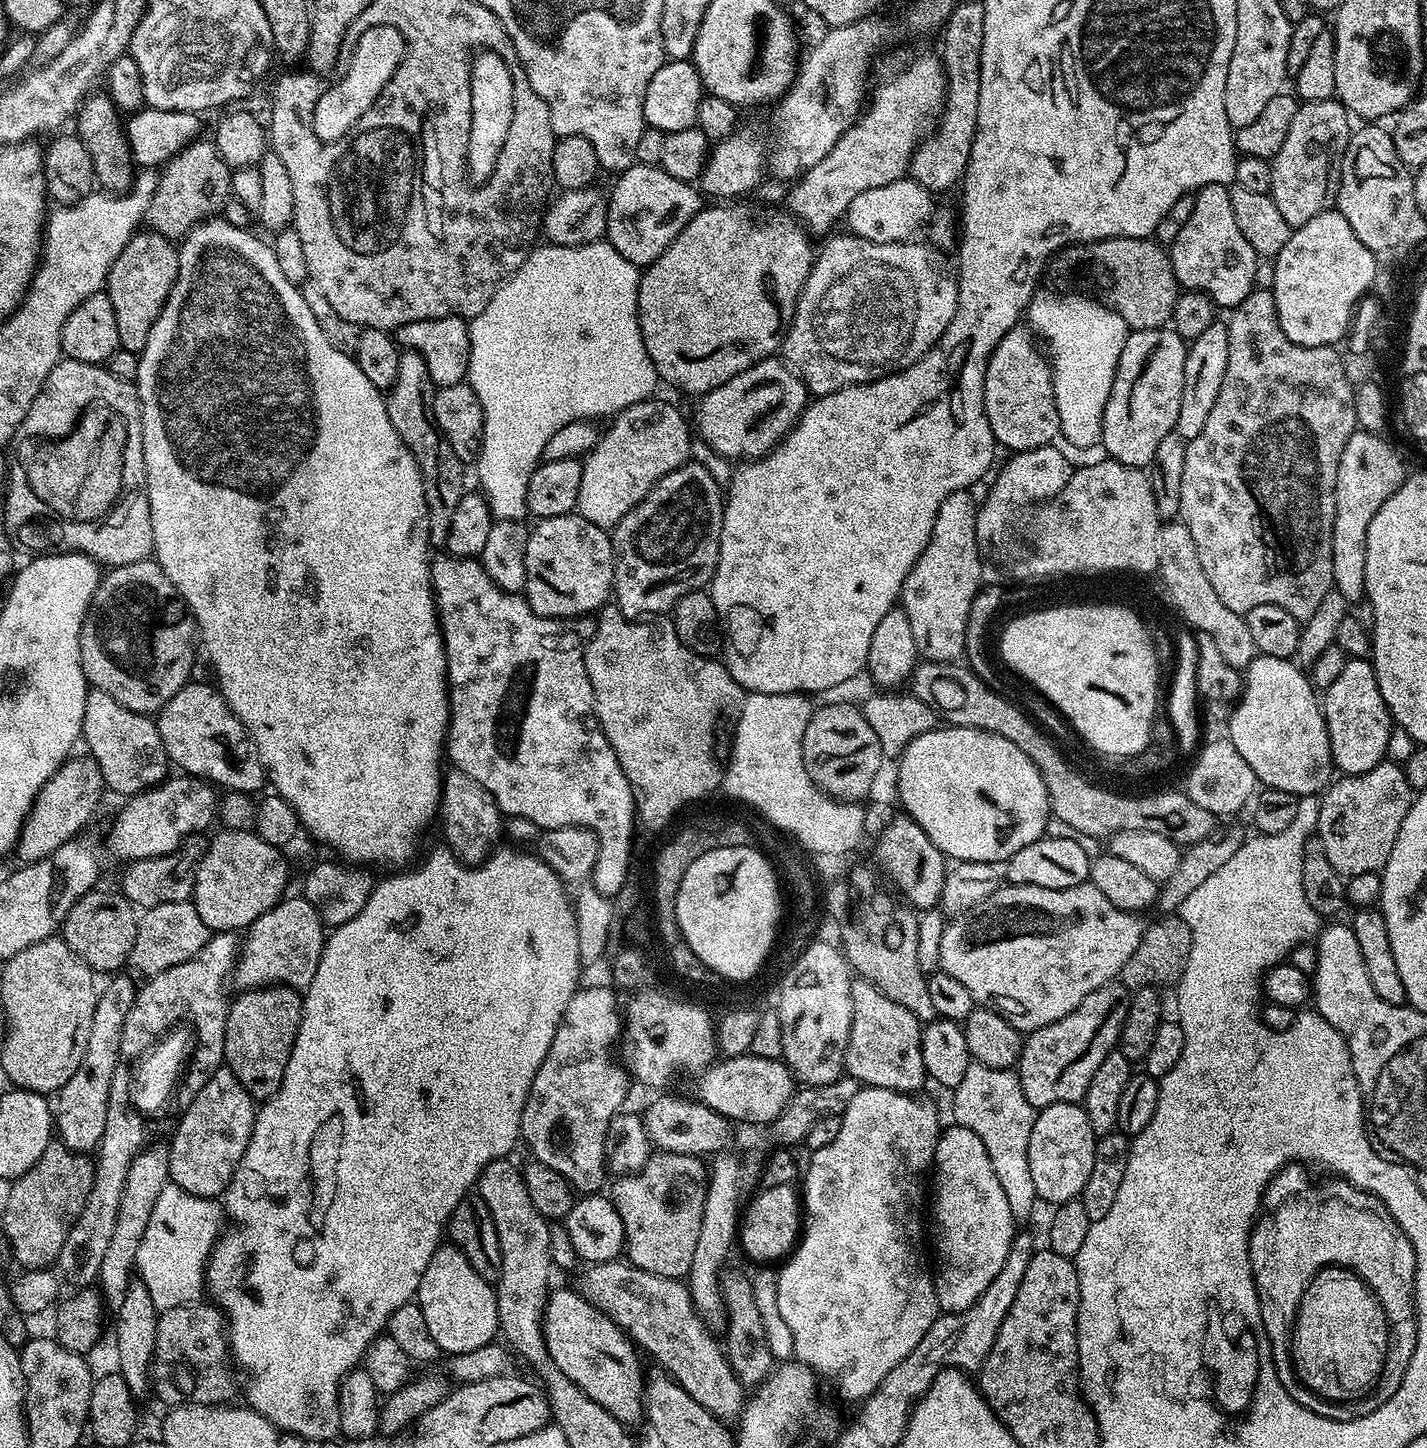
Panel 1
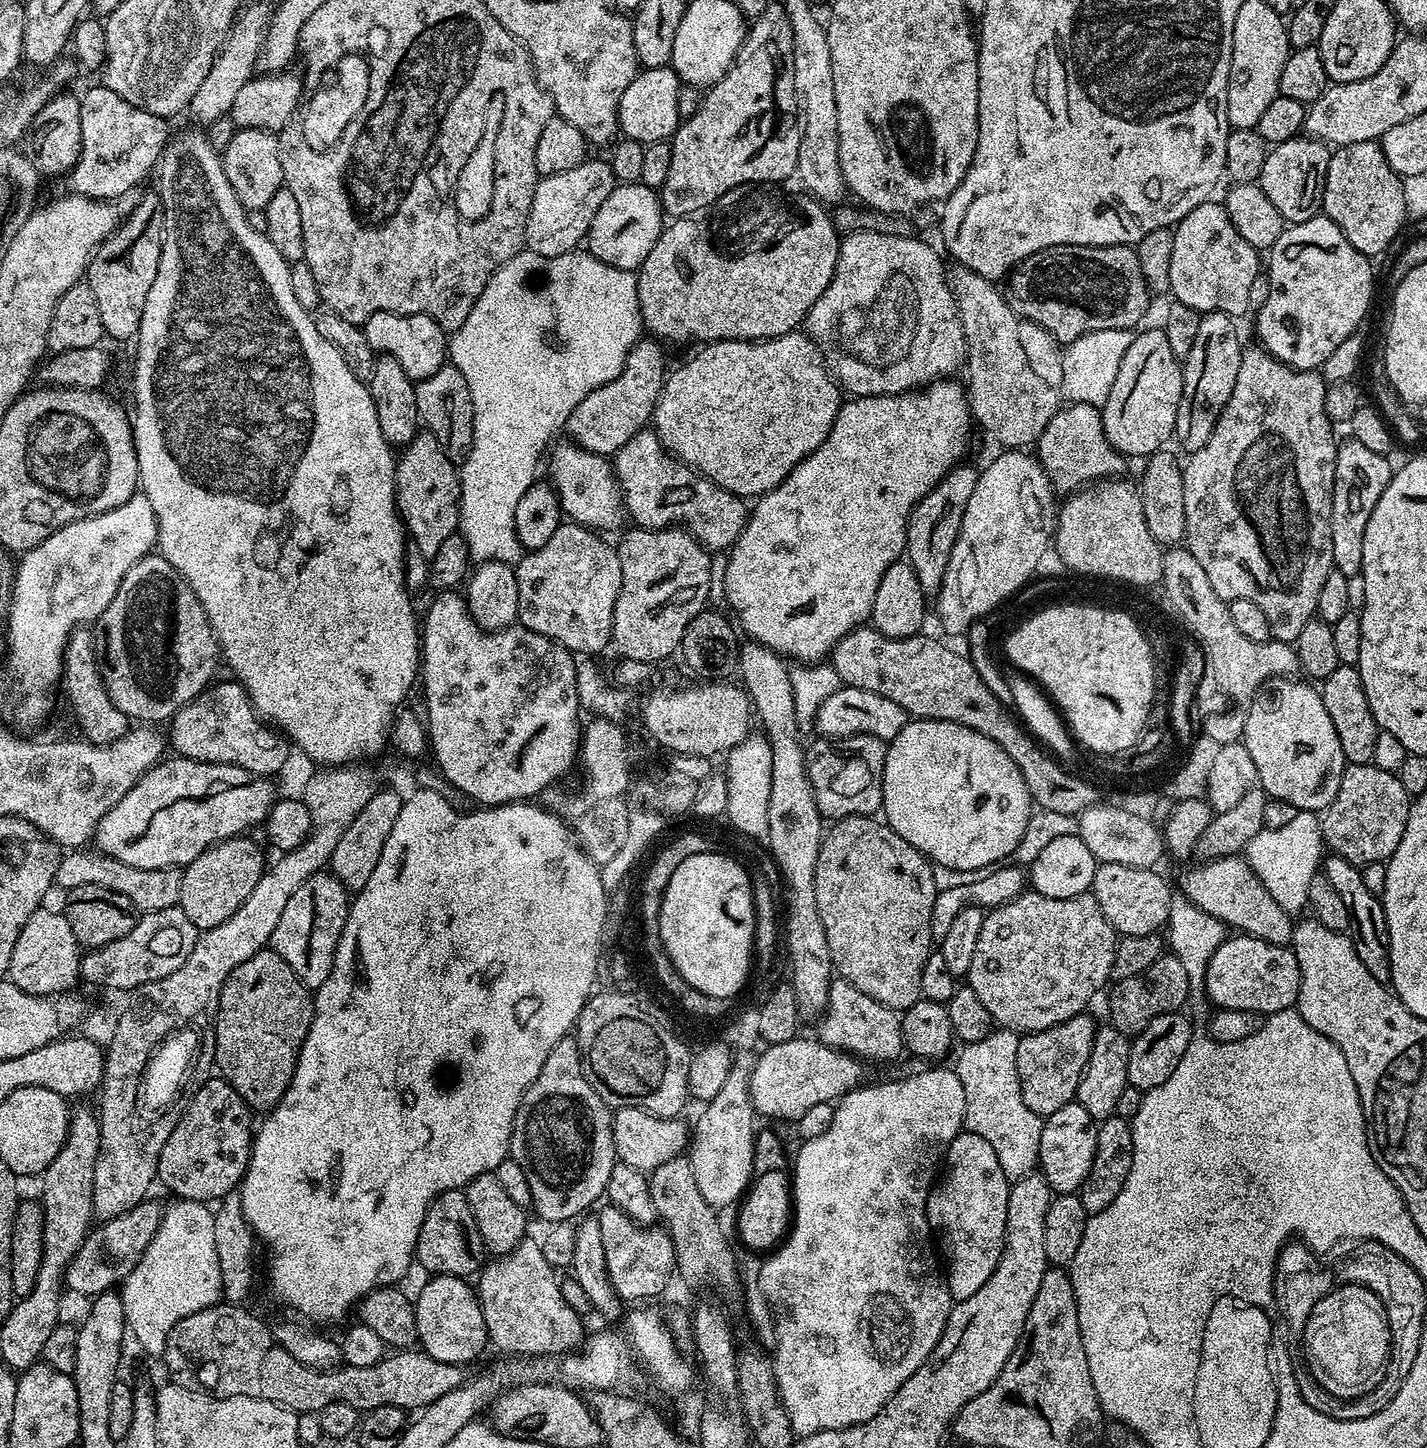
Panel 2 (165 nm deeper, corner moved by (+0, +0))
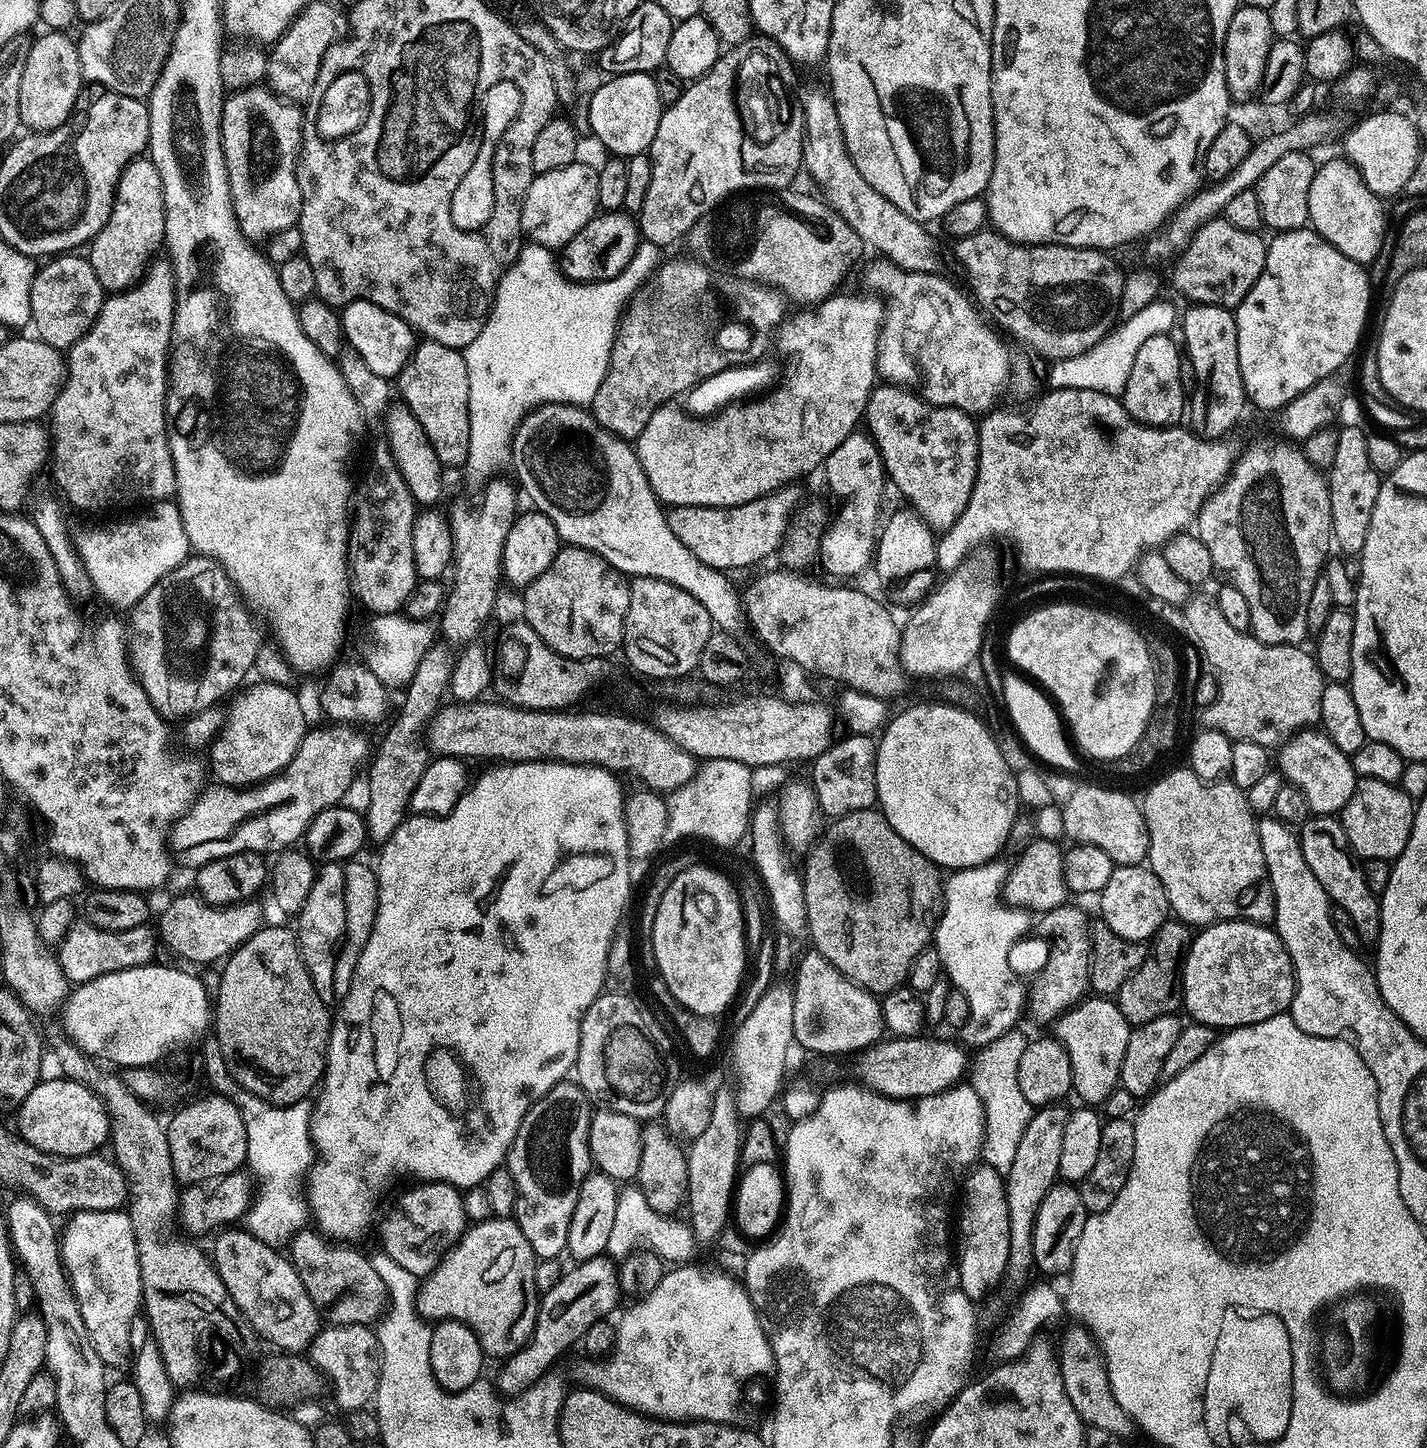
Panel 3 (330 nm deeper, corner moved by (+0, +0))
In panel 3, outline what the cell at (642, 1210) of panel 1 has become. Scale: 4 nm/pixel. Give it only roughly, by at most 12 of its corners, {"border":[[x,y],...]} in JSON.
{"border":[[607,1255],[539,1297],[536,1329],[503,1361],[511,1398],[540,1380],[622,1299]]}

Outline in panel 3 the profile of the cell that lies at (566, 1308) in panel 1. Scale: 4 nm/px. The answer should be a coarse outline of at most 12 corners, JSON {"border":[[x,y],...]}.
{"border":[[515,1219],[473,1223],[416,1298],[485,1357],[536,1329],[537,1259]]}

